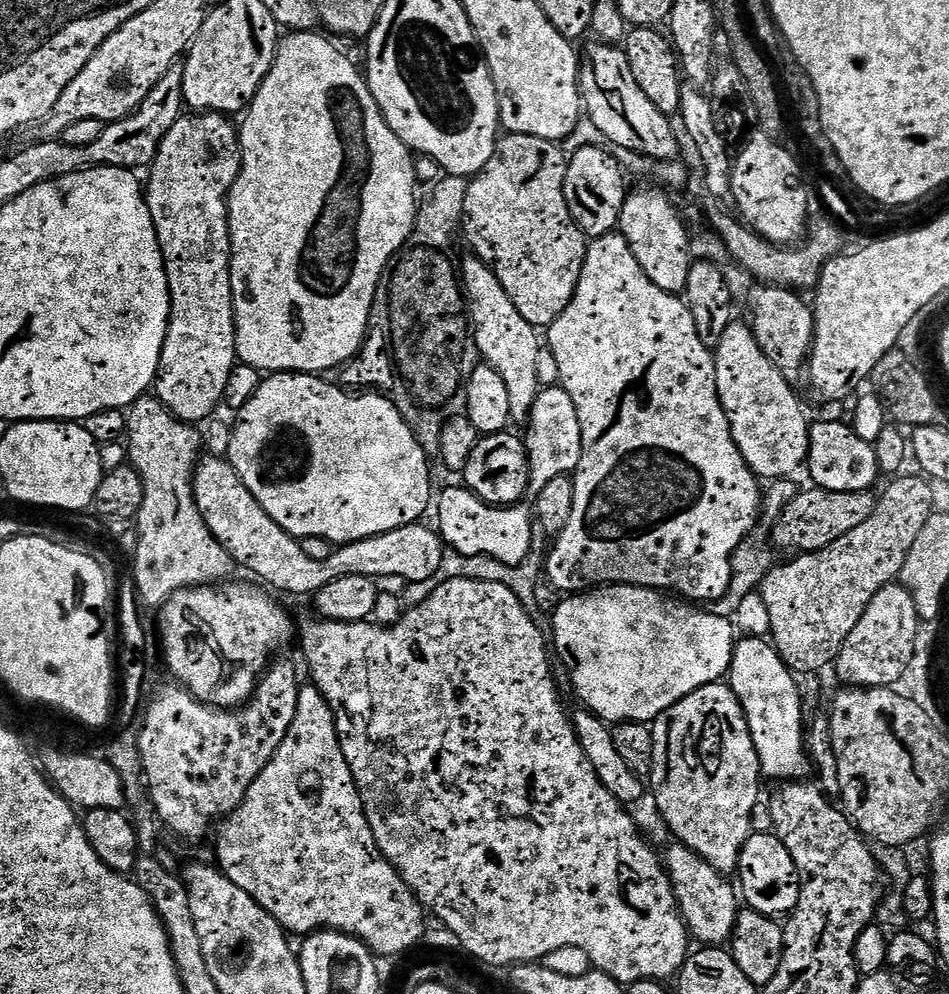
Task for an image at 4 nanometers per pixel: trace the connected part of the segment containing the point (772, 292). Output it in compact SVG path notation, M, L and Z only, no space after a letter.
M760 284L752 286L748 292L748 316L750 327L758 346L762 350L762 354L766 354L766 358L770 358L772 365L782 374L782 378L786 378L789 384L799 385L799 380L805 379L808 371L808 361L812 355L812 343L816 337L816 313L813 305L803 300L799 291L791 288L775 288L772 284Z

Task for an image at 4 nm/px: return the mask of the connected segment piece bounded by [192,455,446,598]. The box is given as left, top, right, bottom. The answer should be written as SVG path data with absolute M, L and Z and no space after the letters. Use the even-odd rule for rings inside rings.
M205 455L197 463L196 474L192 478L192 489L198 510L206 522L206 526L210 526L210 534L214 534L214 538L218 538L218 542L222 542L222 546L230 554L233 565L240 567L241 564L246 571L253 572L257 576L257 578L255 577L257 581L265 580L265 582L260 582L267 585L269 589L277 588L278 591L289 592L292 596L312 598L338 578L369 576L371 580L380 582L383 581L383 576L393 576L396 580L417 584L423 580L432 580L439 573L446 555L446 545L439 531L432 529L431 532L424 522L407 524L381 536L362 538L358 542L333 547L330 558L323 560L310 558L305 553L301 541L297 537L291 536L286 530L282 530L282 526L278 526L278 522L274 522L274 518L270 518L270 514L266 514L266 510L262 510L258 498L254 498L254 494L250 494L250 490L246 490L246 482L242 482L242 478L238 478L238 470L234 470L234 466L228 459L223 455L207 456Z

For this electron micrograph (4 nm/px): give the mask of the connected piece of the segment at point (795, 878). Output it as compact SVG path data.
M757 832L749 836L740 855L738 892L749 909L773 918L787 918L800 901L800 875L790 850L772 832Z

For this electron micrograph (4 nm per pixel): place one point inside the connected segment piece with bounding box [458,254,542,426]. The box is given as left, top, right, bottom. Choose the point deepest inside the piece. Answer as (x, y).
(508, 344)

